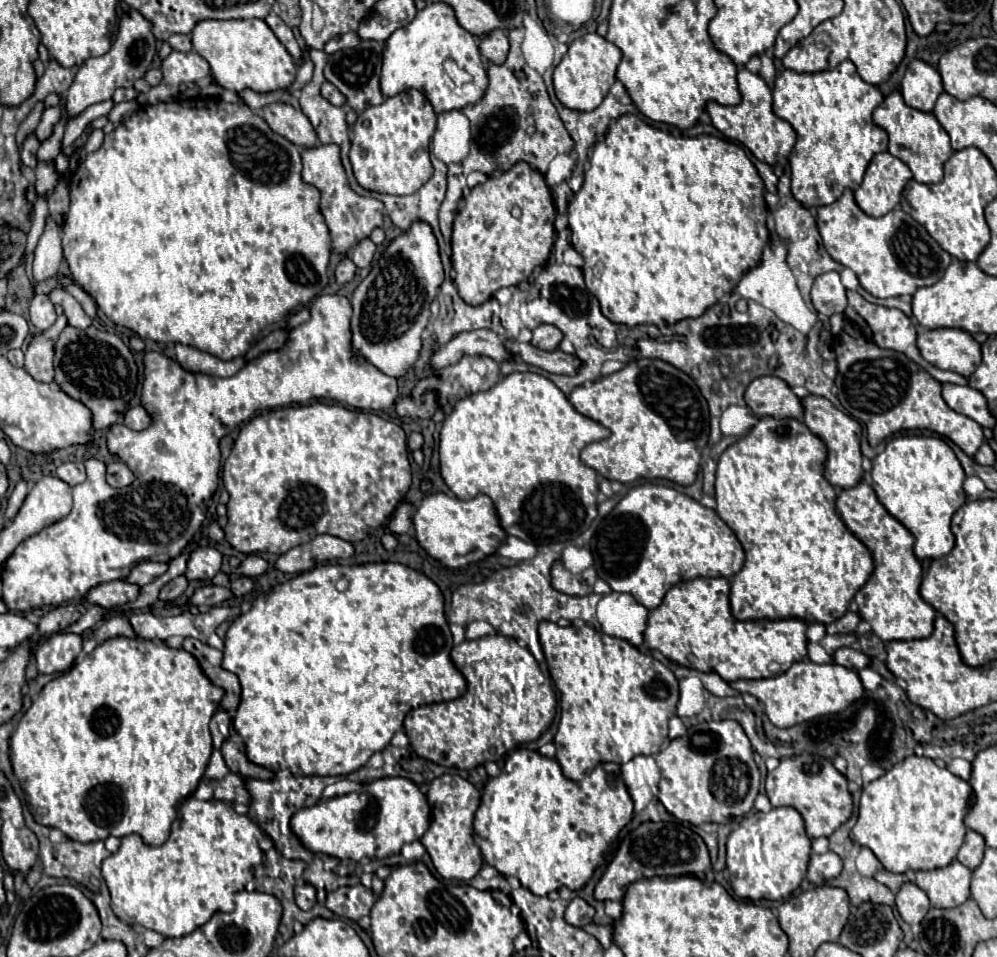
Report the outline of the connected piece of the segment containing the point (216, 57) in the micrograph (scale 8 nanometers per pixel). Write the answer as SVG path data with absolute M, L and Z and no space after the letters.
M203 19L191 31L193 49L211 65L211 75L217 85L229 91L245 87L265 93L285 89L297 75L297 65L275 33L263 19Z

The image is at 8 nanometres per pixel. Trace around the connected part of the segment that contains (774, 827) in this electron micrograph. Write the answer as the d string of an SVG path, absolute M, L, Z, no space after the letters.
M773 807L769 813L749 813L743 817L739 827L731 831L727 839L727 869L729 869L729 883L737 897L741 899L773 899L781 901L787 899L803 881L809 865L811 855L811 841L805 833L803 819L797 809L793 807Z

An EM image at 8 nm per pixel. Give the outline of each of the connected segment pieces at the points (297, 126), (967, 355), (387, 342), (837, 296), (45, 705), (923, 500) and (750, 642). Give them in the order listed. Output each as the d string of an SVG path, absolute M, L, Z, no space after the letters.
M287 103L265 105L263 107L263 119L267 121L267 125L273 131L277 131L279 135L283 135L285 139L289 139L291 143L295 143L299 147L317 145L317 133L313 129L313 125L293 105L287 105Z
M929 329L917 337L917 347L931 365L963 377L969 377L981 363L981 345L963 329Z
M413 221L407 231L387 245L377 265L373 265L369 275L355 289L355 297L351 299L351 331L357 355L365 357L389 377L403 377L419 359L421 333L429 325L429 307L441 283L443 265L431 225Z
M829 271L825 275L819 275L811 289L811 301L817 313L823 313L831 317L833 313L843 313L847 307L845 287L839 279L837 271Z
M113 637L113 639L103 641L89 655L85 655L79 663L75 663L69 671L55 677L53 681L49 681L41 689L39 697L33 701L29 711L21 717L17 729L11 737L11 765L13 765L15 777L19 779L23 791L25 791L25 797L27 797L29 811L31 811L33 819L41 825L57 827L69 839L81 841L81 843L103 841L109 835L125 837L125 835L131 835L131 833L141 835L147 845L165 843L167 837L169 837L171 823L177 815L177 807L189 795L193 795L193 791L197 789L197 785L199 785L199 781L205 773L207 761L209 761L211 751L213 751L209 721L211 721L213 713L219 709L221 697L223 697L221 687L213 685L207 679L207 675L201 671L201 665L197 663L197 659L193 655L189 655L185 649L173 649L173 647L167 647L161 641L139 641L137 637L131 637L131 639L129 637Z
M893 437L885 451L873 459L871 479L883 507L915 535L915 555L919 559L939 559L953 549L955 537L949 525L951 515L967 501L963 491L965 473L953 449L941 437Z
M697 577L691 581L677 583L669 589L663 603L649 611L645 629L645 647L661 651L669 661L697 671L715 671L727 683L739 679L761 679L783 673L797 661L807 657L807 623L803 619L759 619L759 621L737 621L729 607L729 581L725 577Z

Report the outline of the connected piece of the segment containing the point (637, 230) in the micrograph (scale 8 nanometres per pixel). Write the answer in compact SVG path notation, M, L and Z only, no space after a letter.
M625 113L609 125L605 139L593 147L589 169L585 171L585 183L581 191L575 193L575 199L569 203L569 229L571 229L571 245L585 259L583 277L585 277L587 289L599 299L601 313L613 323L621 323L627 327L636 325L661 327L661 325L673 325L687 317L701 317L713 303L717 303L725 293L731 293L737 287L741 275L745 275L745 271L753 269L759 263L761 253L769 243L769 229L765 225L767 213L769 209L765 203L763 179L759 177L755 165L739 145L713 135L676 137L668 131L647 125L637 115Z

